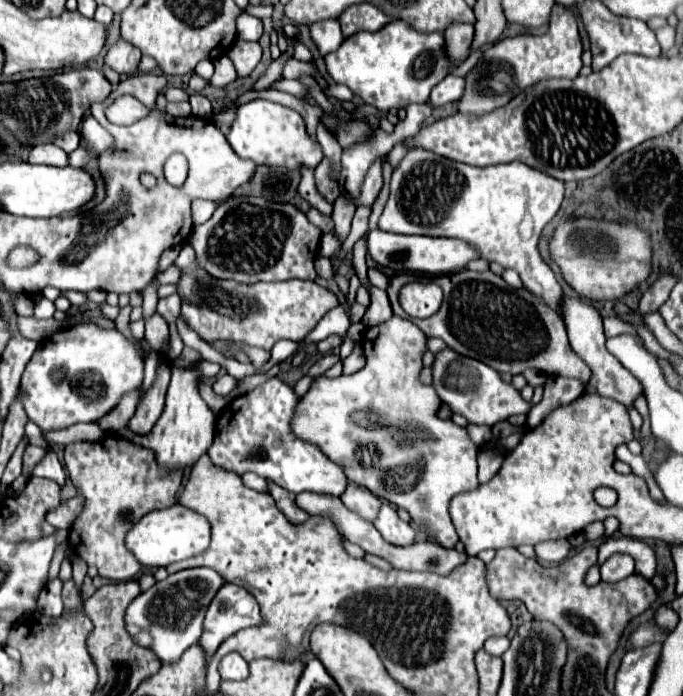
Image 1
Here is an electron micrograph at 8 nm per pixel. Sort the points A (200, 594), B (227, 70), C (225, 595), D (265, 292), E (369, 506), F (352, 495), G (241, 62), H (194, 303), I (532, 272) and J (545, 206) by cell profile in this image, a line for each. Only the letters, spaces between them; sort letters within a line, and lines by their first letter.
A
B
C
D H
E F
G
I J

